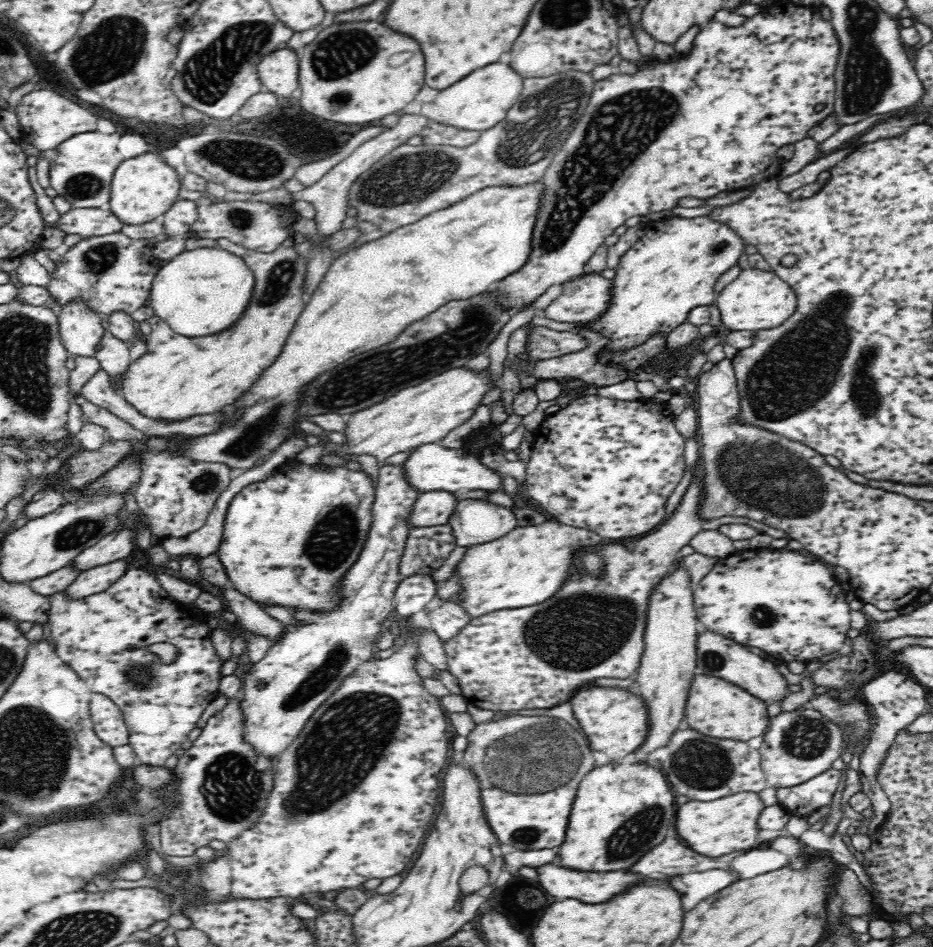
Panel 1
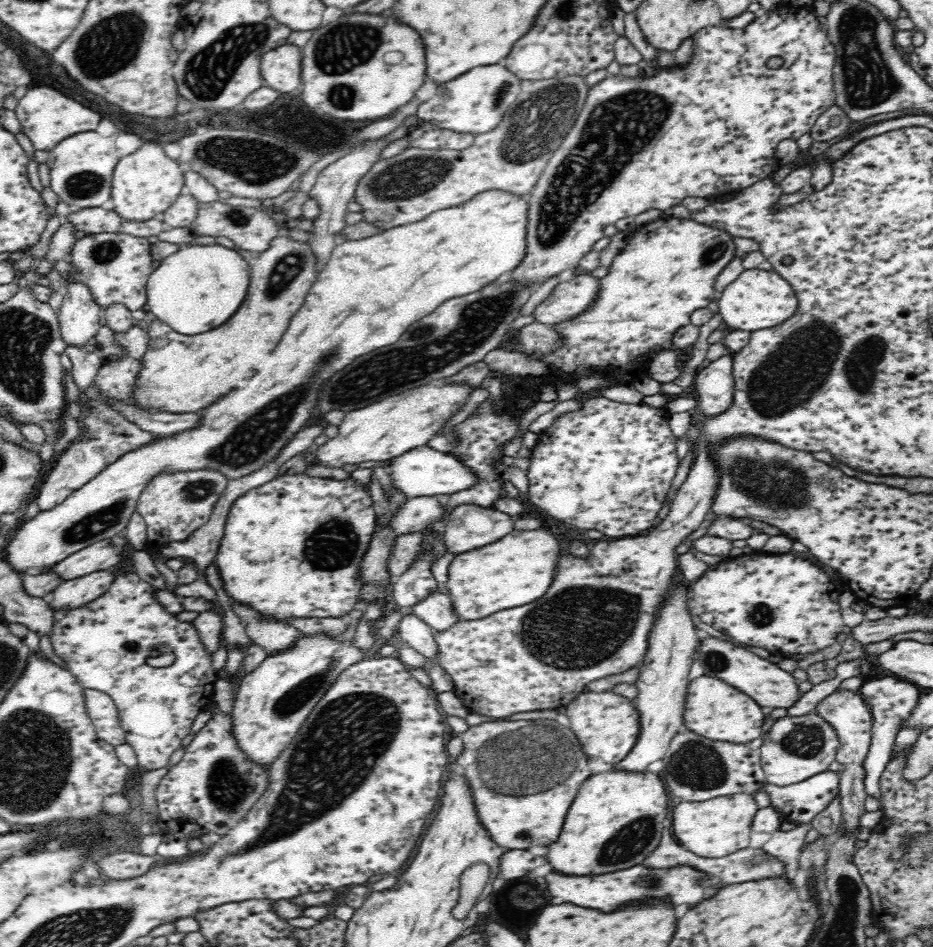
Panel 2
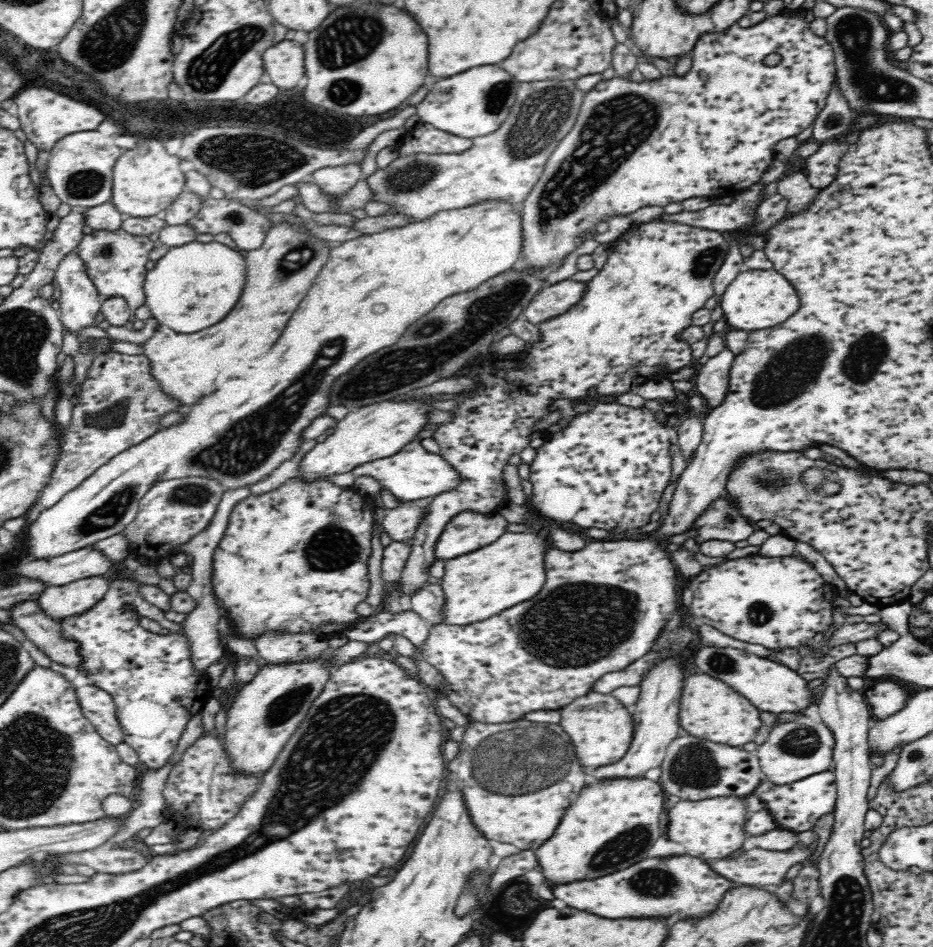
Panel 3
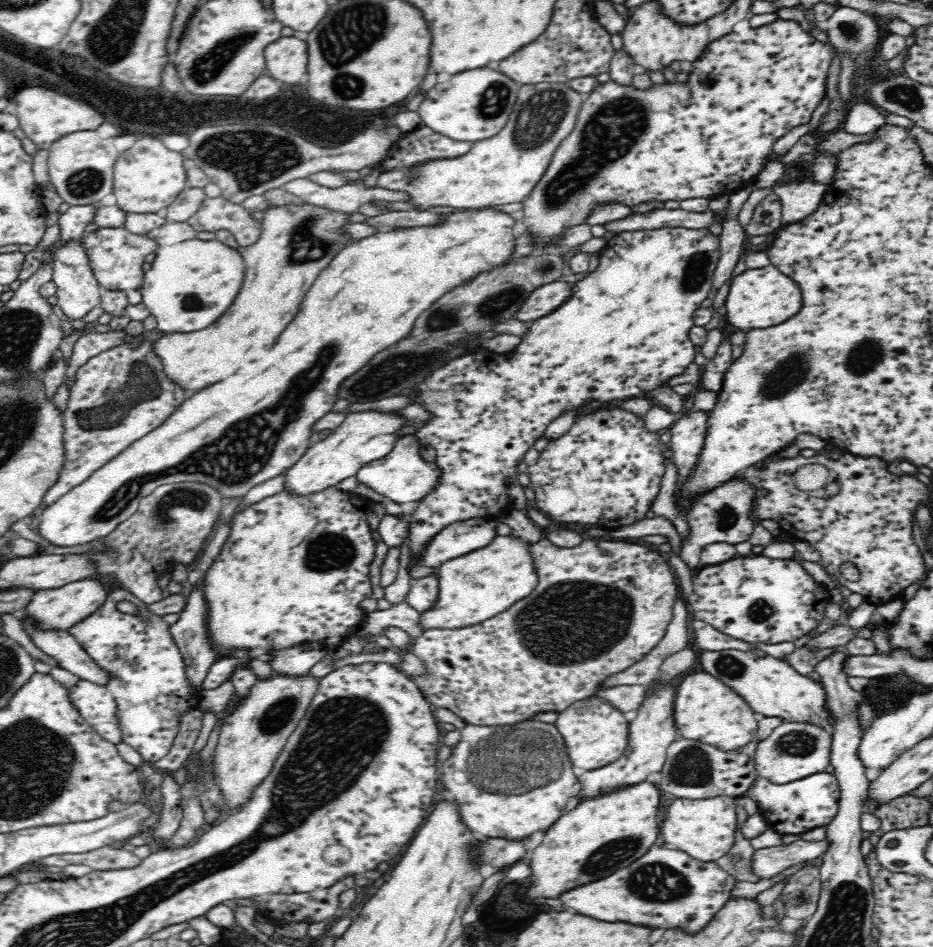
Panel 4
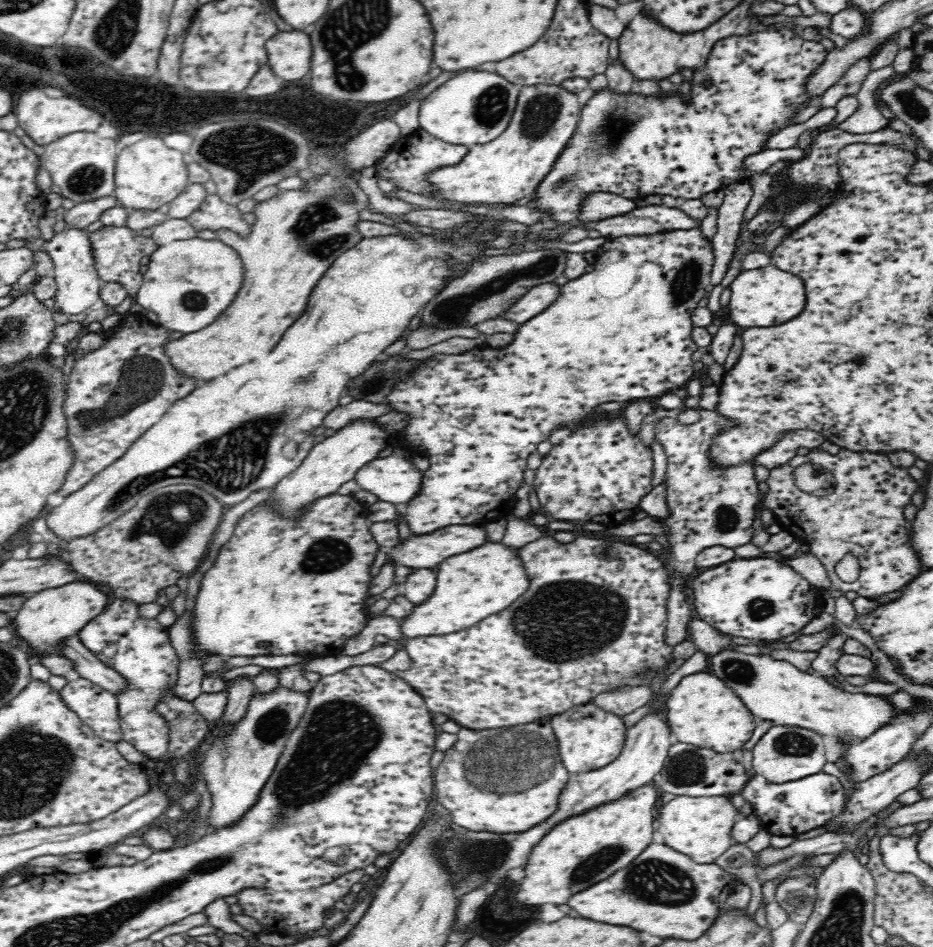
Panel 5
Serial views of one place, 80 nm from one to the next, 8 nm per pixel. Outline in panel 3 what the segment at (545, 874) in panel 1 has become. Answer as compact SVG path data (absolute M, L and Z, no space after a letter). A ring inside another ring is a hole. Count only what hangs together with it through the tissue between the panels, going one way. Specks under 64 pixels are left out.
M686 854L669 859L645 858L626 870L608 874L604 878L560 884L554 888L554 896L558 900L564 900L568 906L572 902L572 908L580 908L604 918L640 918L640 916L668 918L676 912L682 912L680 918L688 918L688 916L704 916L716 910L724 893L736 886L738 885L734 882L713 872L703 859Z

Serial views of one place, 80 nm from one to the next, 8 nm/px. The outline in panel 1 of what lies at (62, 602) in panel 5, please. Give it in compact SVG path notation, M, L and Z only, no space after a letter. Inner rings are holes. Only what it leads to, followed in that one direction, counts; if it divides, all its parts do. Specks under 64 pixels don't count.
M126 558L94 566L90 570L82 571L64 591L72 598L84 598L102 592L122 578L128 569L130 569L129 562Z

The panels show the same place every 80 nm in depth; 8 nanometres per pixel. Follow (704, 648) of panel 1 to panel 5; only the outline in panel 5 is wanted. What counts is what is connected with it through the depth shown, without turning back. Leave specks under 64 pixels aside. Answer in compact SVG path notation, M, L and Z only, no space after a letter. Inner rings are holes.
M728 648L708 655L708 664L712 674L724 680L724 684L744 700L754 717L772 720L775 725L802 726L853 744L870 736L880 724L888 722L888 718L892 720L898 713L892 703L880 695L840 691L817 674L800 671L792 663L774 658L768 650L752 655Z

